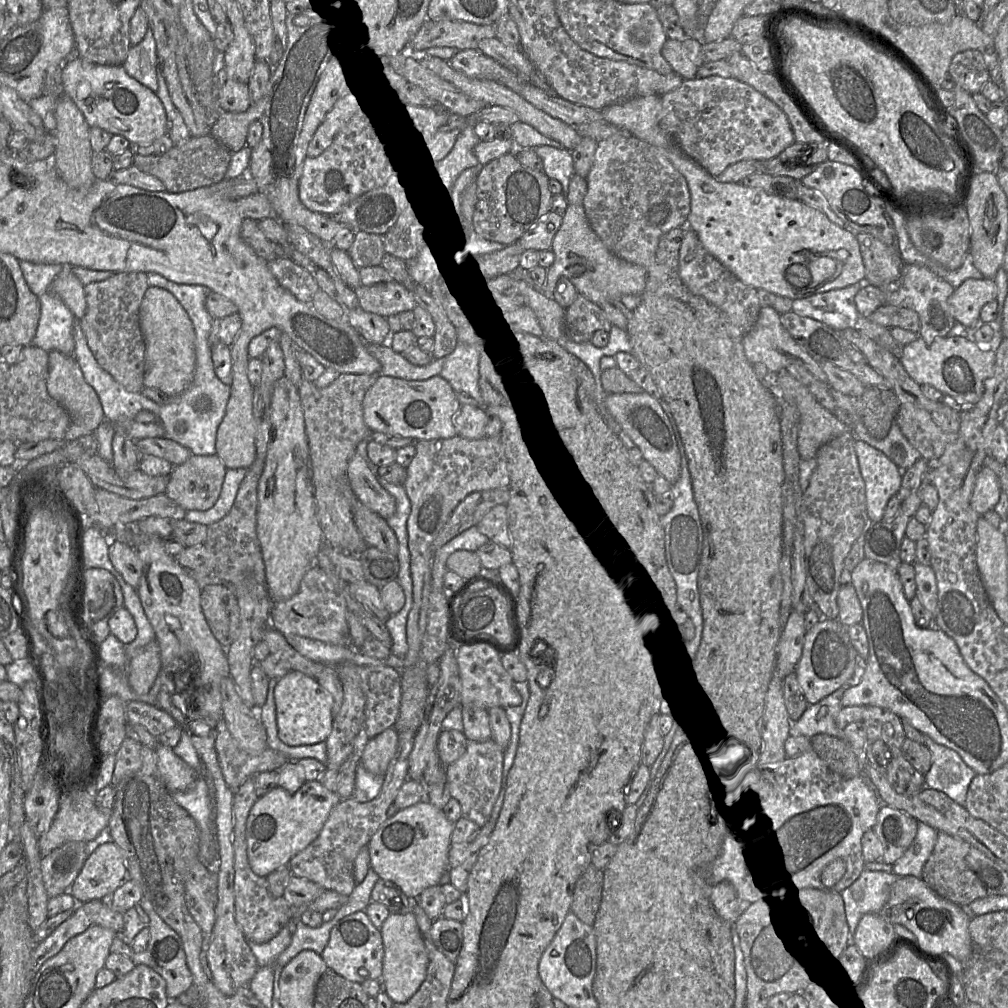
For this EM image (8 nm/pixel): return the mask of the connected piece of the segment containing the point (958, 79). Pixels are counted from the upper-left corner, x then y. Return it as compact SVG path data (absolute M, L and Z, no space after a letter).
M965 50L957 53L951 60L948 74L955 83L970 94L980 93L983 85L989 81L989 72L984 62L983 53L979 50Z

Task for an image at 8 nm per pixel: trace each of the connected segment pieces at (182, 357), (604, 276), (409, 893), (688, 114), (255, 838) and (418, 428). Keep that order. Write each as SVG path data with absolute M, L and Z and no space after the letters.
M150 286L139 308L140 329L145 341L144 387L155 388L169 397L181 394L195 371L195 331L188 313L168 290Z
M569 204L562 216L561 225L552 240L550 248L554 253L554 260L547 268L546 281L544 283L548 289L548 293L545 293L548 297L552 297L552 290L561 277L569 279L579 294L599 306L606 300L620 300L624 295L640 295L644 291L647 270L641 265L633 264L617 257L608 250L592 229L583 205Z
M429 802L399 810L388 818L371 837L368 848L370 868L382 880L394 883L409 898L417 899L427 888L448 881L451 835L455 824L448 821L444 810Z
M709 76L706 78L694 78L683 80L681 85L661 96L662 111L660 114L659 125L662 130L667 132L679 149L689 158L698 163L711 176L716 177L721 174L728 166L737 163L741 160L750 159L756 161L767 161L777 157L783 150L795 142L793 131L784 112L771 100L756 91L751 86L739 81L736 78L724 78L721 76Z
M318 780L306 781L294 794L281 787L259 797L250 810L246 822L247 856L252 871L267 877L305 849L320 834L331 810L340 797Z
M440 374L424 380L378 376L363 399L364 421L370 431L430 440L457 435L454 418L461 404L450 383Z

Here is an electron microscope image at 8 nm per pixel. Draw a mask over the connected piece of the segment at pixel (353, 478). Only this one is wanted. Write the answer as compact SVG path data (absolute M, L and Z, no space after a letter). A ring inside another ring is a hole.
M357 452L347 465L349 485L357 499L383 518L390 517L396 509L394 497L380 484L372 473L370 464Z

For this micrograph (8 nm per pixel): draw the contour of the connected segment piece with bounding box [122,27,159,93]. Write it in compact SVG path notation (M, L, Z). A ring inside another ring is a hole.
M150 27L142 41L130 47L122 66L128 75L157 93L159 86L157 45Z

